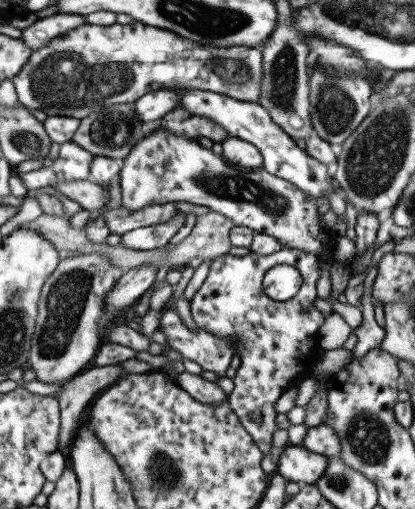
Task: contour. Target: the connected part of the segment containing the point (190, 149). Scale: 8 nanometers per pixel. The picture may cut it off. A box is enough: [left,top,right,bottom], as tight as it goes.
[121,127,339,264]

